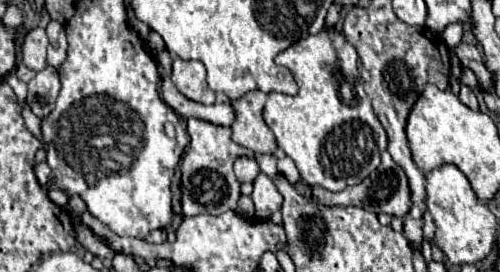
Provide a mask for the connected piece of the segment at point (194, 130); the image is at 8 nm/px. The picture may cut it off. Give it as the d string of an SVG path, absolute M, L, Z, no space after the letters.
M188 118L190 146L186 148L180 170L182 170L182 216L210 214L220 216L226 210L236 210L240 200L240 182L232 172L232 164L240 156L254 154L244 146L238 146L230 140L230 128L214 126L206 120Z

